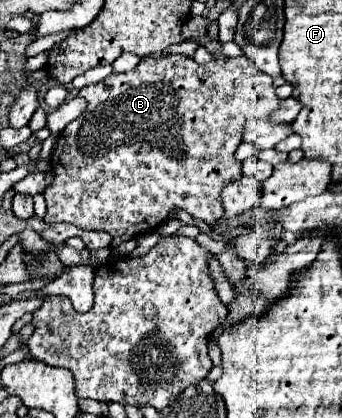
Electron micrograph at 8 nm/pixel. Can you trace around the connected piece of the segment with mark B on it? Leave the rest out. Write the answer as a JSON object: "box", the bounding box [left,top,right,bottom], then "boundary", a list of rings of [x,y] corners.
{"box":[43,54,279,238],"boundary":[[[169,54],[165,58],[145,58],[141,60],[141,64],[137,68],[133,68],[131,72],[111,72],[105,80],[97,82],[97,84],[89,84],[85,88],[81,88],[79,96],[83,96],[87,100],[87,110],[73,120],[71,124],[65,126],[65,130],[59,134],[59,142],[51,154],[51,172],[53,172],[53,184],[43,192],[45,202],[47,202],[47,216],[45,216],[45,224],[53,226],[57,222],[67,222],[73,224],[77,228],[83,230],[103,230],[109,232],[113,238],[129,234],[129,236],[139,236],[139,234],[147,234],[145,232],[145,222],[151,228],[157,228],[159,224],[163,224],[169,214],[173,210],[185,210],[191,216],[213,224],[215,220],[219,220],[223,216],[223,202],[221,202],[221,190],[231,182],[241,178],[241,162],[235,160],[235,150],[239,148],[239,144],[243,142],[243,126],[247,120],[265,120],[269,118],[277,108],[279,108],[279,98],[275,94],[275,86],[273,86],[273,78],[267,76],[265,72],[261,72],[253,60],[249,60],[247,56],[241,58],[227,58],[227,60],[219,60],[213,58],[207,64],[197,64],[193,58],[187,56],[179,56],[179,54]]]}

